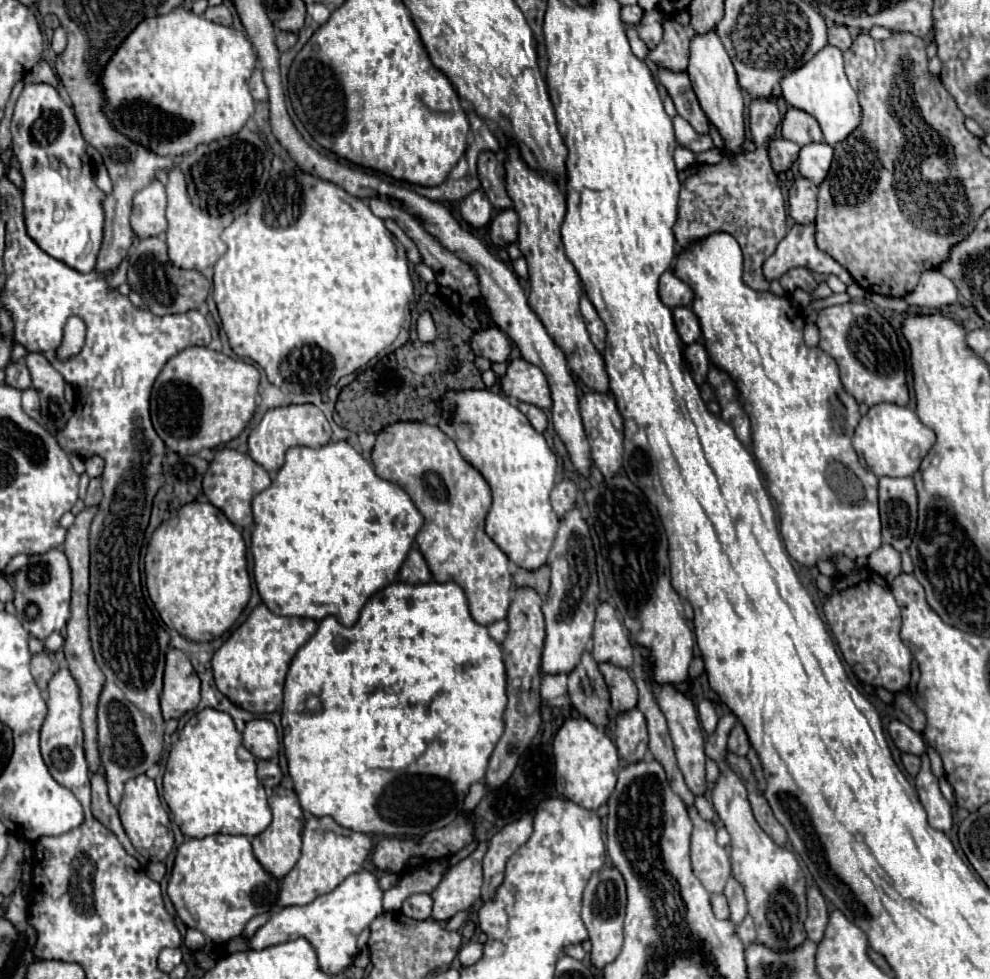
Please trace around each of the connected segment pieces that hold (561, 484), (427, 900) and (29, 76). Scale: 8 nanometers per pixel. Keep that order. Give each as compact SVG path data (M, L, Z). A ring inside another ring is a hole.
M569 478L559 480L551 492L551 504L555 514L563 516L567 510L571 510L575 506L575 496L577 496L577 486Z
M417 892L417 894L411 894L409 898L405 898L401 912L413 920L427 920L431 916L431 906L433 906L431 894Z
M39 62L35 64L23 78L25 84L31 84L31 82L47 82L51 86L57 86L57 76L55 72L47 66L47 62Z

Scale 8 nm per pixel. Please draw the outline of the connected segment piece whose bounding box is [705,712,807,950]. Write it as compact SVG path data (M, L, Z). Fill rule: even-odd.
M731 712L721 716L719 726L713 736L709 736L705 744L705 754L713 758L721 770L721 776L713 788L713 806L723 820L727 832L731 834L731 864L735 878L745 886L749 914L757 926L757 942L769 946L771 950L795 950L801 942L807 940L805 934L805 918L807 918L807 880L805 872L797 860L797 856L775 842L761 830L757 820L751 814L751 806L747 800L747 790L741 778L725 764L725 750L727 750L727 736L737 716Z

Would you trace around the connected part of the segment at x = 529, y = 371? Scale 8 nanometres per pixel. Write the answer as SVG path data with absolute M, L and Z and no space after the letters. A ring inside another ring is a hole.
M523 358L511 360L507 374L501 378L501 388L509 398L527 402L539 408L551 408L551 390L545 374L535 364Z

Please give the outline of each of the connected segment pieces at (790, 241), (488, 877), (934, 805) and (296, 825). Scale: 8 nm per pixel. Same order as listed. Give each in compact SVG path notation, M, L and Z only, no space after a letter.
M793 224L777 250L765 260L763 274L767 280L781 278L787 270L805 266L817 274L835 274L847 286L853 284L851 274L815 244L815 224Z
M525 814L517 822L507 824L501 832L497 832L489 840L487 854L483 858L483 890L481 890L481 900L489 902L495 898L497 888L501 886L505 878L505 864L507 860L519 850L531 836L533 832L533 816Z
M923 754L921 756L923 764L921 764L921 772L915 778L915 788L919 794L919 800L927 812L927 820L935 830L941 832L949 832L953 826L953 818L951 818L951 804L943 798L941 790L939 790L939 782L937 778L931 774L929 768L929 758Z
M281 784L271 790L269 806L273 810L273 822L259 836L253 836L251 844L253 844L253 852L255 852L257 860L261 862L261 866L267 872L271 872L275 878L283 878L297 864L297 860L301 856L301 832L303 832L305 818L303 818L303 810L297 802L297 794L293 790L283 788Z

